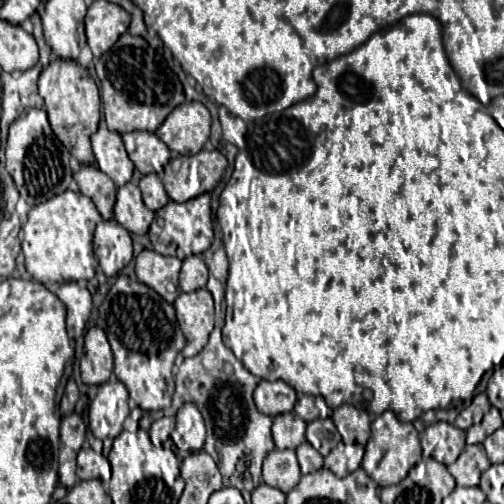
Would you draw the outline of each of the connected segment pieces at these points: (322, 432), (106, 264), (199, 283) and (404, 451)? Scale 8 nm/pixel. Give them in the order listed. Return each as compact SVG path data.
M330 418L326 420L314 420L306 428L306 440L322 454L326 456L342 438Z
M116 220L100 222L94 232L94 254L108 278L118 274L132 260L130 232Z
M190 256L182 262L180 270L180 290L194 292L204 288L208 282L208 268L200 256Z
M384 412L372 422L372 436L366 444L366 454L362 460L362 468L372 476L378 486L398 484L404 476L420 462L420 436L410 422L400 422L394 412Z

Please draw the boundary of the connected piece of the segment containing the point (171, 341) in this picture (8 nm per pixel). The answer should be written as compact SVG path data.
M118 276L106 300L98 308L98 326L104 328L114 352L114 374L130 392L130 398L144 410L164 410L174 394L172 366L186 340L176 322L174 306L140 280Z

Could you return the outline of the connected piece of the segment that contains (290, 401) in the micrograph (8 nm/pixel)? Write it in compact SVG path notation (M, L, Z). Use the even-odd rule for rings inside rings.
M262 380L254 390L254 402L262 414L278 416L284 412L292 412L296 402L296 392L282 380L276 382Z

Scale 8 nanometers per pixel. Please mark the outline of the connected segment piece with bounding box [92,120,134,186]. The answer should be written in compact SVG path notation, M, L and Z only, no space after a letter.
M104 120L100 122L98 130L92 134L92 150L98 162L98 168L108 174L116 186L124 186L130 182L134 164L130 162L122 136L118 132L112 132L106 128Z

